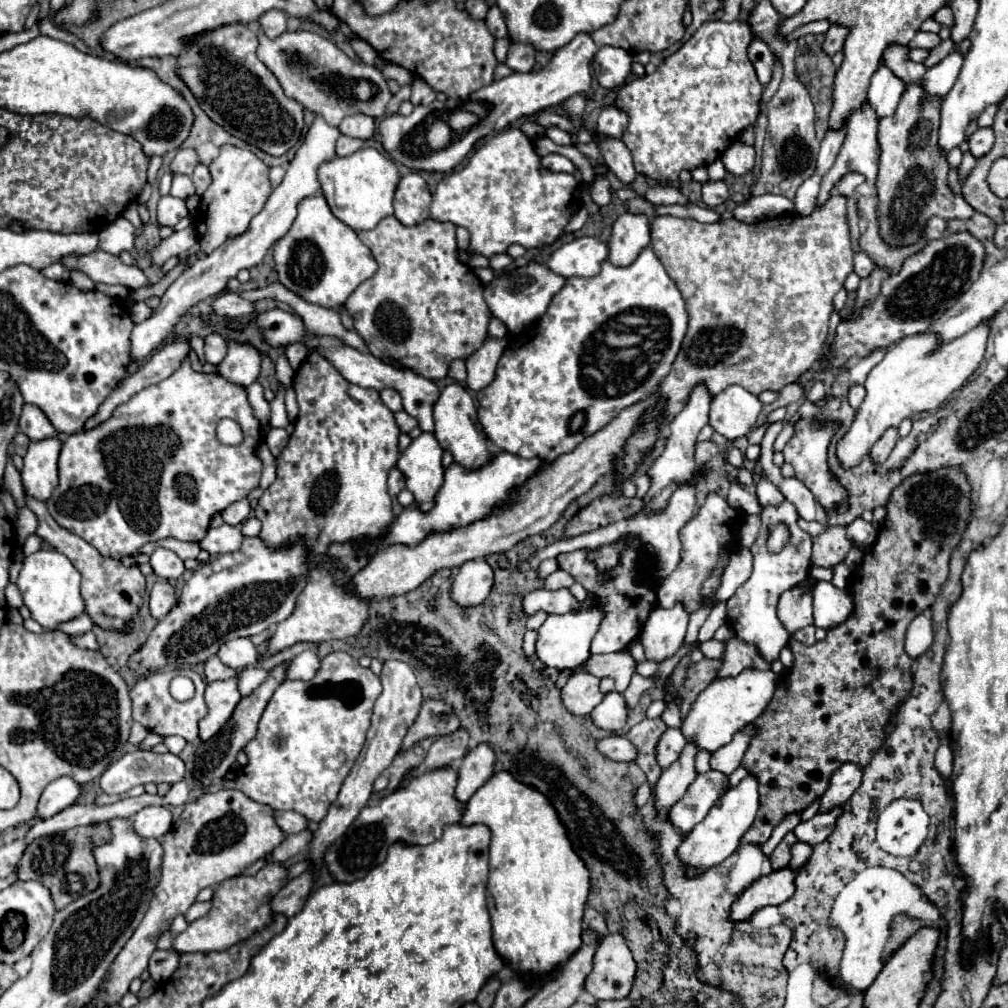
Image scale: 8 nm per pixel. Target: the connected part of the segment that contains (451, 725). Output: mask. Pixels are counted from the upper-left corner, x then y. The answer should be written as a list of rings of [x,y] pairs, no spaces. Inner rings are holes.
[[[425,701],[421,707],[421,713],[417,715],[415,723],[409,727],[401,751],[409,751],[415,743],[427,739],[427,737],[443,737],[455,733],[459,727],[459,719],[447,707],[443,701]]]

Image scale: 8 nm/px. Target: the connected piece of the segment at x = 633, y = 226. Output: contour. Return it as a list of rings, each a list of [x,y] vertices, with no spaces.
[[[623,213],[611,229],[609,237],[609,261],[613,265],[625,267],[631,265],[639,251],[651,243],[651,231],[649,231],[649,221],[645,215],[633,215],[633,213]]]

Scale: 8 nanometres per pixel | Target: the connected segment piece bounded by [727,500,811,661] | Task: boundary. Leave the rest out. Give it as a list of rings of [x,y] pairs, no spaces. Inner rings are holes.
[[[785,500],[778,507],[768,506],[763,508],[761,513],[761,533],[757,537],[757,541],[751,547],[753,553],[753,573],[751,577],[735,591],[735,595],[727,601],[727,617],[731,621],[731,627],[735,631],[735,635],[749,643],[755,645],[759,655],[765,661],[775,661],[779,659],[779,651],[789,643],[789,633],[785,631],[785,627],[779,623],[777,619],[777,601],[779,595],[783,591],[787,591],[787,587],[793,587],[795,583],[803,581],[807,577],[807,567],[811,563],[811,555],[809,555],[809,535],[805,531],[801,531],[797,527],[799,515],[793,504]],[[778,522],[784,522],[789,527],[789,543],[779,551],[779,553],[771,553],[767,549],[767,537],[771,527]]]

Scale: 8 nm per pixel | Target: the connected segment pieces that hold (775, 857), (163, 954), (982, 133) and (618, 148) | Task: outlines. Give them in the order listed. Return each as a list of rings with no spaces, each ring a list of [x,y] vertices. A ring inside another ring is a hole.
[[[787,833],[787,835],[781,839],[781,843],[775,847],[775,851],[771,853],[771,867],[773,867],[775,871],[777,871],[777,869],[785,869],[785,867],[789,865],[789,859],[791,859],[789,849],[791,849],[793,843],[797,843],[795,835],[793,835],[793,833]]]
[[[175,949],[155,951],[149,961],[149,973],[151,973],[153,981],[157,981],[157,983],[167,981],[179,967],[179,959],[181,959],[181,953]]]
[[[977,129],[971,137],[969,137],[969,149],[973,157],[983,157],[985,153],[989,153],[993,147],[993,129]]]
[[[605,139],[599,145],[599,151],[607,163],[607,167],[617,175],[617,179],[623,185],[631,185],[637,177],[637,171],[633,167],[633,159],[631,159],[631,151],[627,151],[627,147],[623,145],[623,141],[617,139]]]

